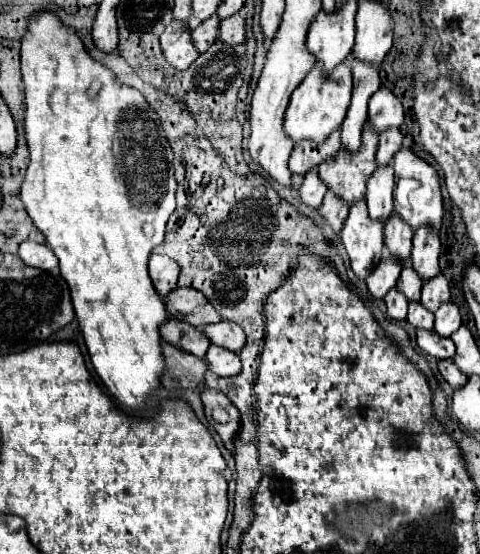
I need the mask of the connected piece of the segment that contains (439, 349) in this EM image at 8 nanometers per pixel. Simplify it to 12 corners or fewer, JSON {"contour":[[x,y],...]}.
{"contour":[[417,331],[417,347],[437,361],[451,359],[455,345],[433,331]]}

